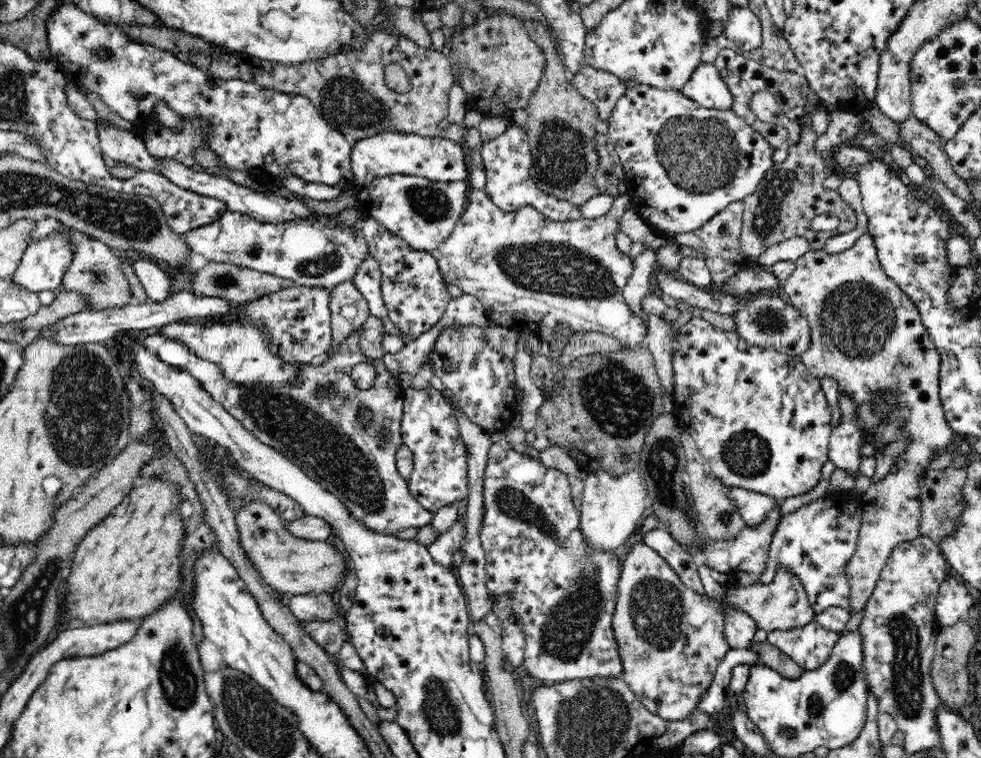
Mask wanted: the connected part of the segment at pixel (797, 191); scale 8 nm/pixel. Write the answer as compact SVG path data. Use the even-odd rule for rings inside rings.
M766 91L755 92L755 94L750 97L749 107L762 122L778 124L787 129L789 137L786 143L788 143L789 151L787 158L783 162L776 163L768 169L766 176L760 181L755 192L744 198L743 226L738 236L740 240L740 244L737 247L738 252L742 253L746 258L750 257L753 260L758 259L769 246L782 242L783 240L788 240L794 236L808 238L812 251L817 251L825 247L826 241L829 238L847 233L849 230L854 230L857 226L857 215L853 208L842 200L838 189L830 189L824 186L824 180L826 180L834 170L832 163L826 162L824 153L822 154L820 151L814 149L814 144L816 144L816 140L818 140L819 136L816 135L816 131L812 129L810 123L808 121L791 121L786 118L786 115L782 114L778 106L776 97ZM828 212L831 212L832 215L840 219L840 225L836 229L828 233L816 232L810 229L812 219L821 214L828 214Z

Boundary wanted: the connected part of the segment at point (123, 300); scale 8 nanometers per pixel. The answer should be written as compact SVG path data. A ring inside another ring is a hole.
M69 228L68 233L72 237L72 241L74 241L76 250L74 260L72 260L58 291L70 292L71 290L87 296L90 311L122 308L135 303L128 278L122 272L122 263L128 256L117 253L102 241L97 241L84 232Z

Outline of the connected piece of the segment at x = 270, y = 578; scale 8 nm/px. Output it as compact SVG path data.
M252 500L240 507L235 512L235 523L246 557L266 584L282 596L320 593L336 595L348 571L354 572L348 556L337 542L296 538L283 525L280 515L266 502Z

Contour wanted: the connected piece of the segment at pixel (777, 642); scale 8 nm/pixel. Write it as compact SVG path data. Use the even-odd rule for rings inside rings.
M816 619L792 630L770 630L767 641L787 654L804 670L819 667L839 639L839 633L820 626Z

